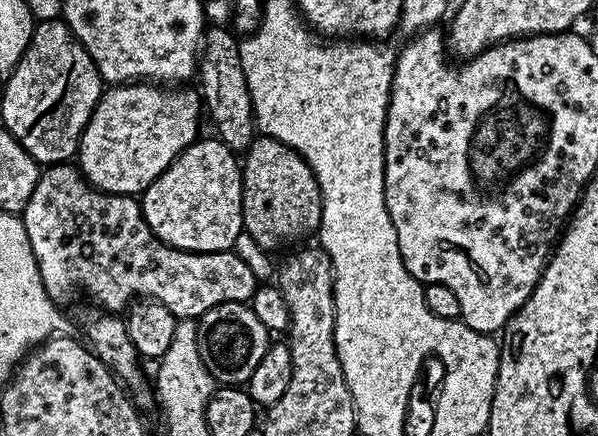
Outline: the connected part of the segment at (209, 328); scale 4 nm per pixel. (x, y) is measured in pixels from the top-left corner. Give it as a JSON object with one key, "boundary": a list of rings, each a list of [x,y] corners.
{"boundary":[[[223,302],[214,308],[210,308],[196,322],[196,347],[200,353],[199,361],[206,364],[206,368],[212,373],[213,379],[220,386],[243,387],[254,376],[254,368],[258,368],[262,356],[266,356],[270,345],[270,331],[258,316],[254,316],[251,305],[243,302]]]}

